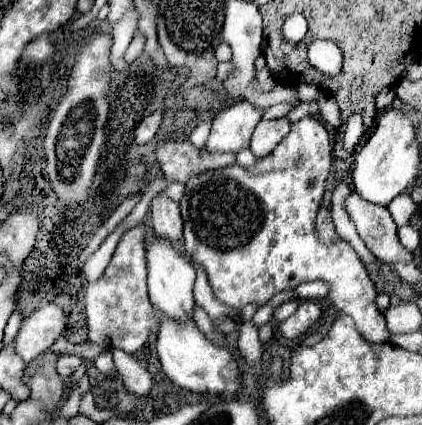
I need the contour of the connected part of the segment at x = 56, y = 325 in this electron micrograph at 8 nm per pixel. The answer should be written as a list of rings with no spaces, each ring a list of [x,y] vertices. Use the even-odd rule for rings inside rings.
[[[50,302],[34,310],[30,316],[24,318],[16,336],[16,350],[20,358],[26,364],[34,360],[50,344],[54,344],[54,340],[62,334],[64,328],[66,328],[66,314],[58,304]]]

